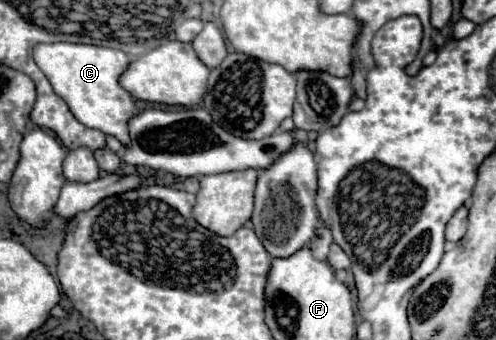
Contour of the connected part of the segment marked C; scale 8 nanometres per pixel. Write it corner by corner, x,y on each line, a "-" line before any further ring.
51,43
35,47
35,63
51,81
55,93
65,99
77,121
87,127
99,129
117,137
129,147
129,115
137,115
135,99
119,85
119,77
129,67
131,59
123,51
97,47
97,45
75,45
75,43

